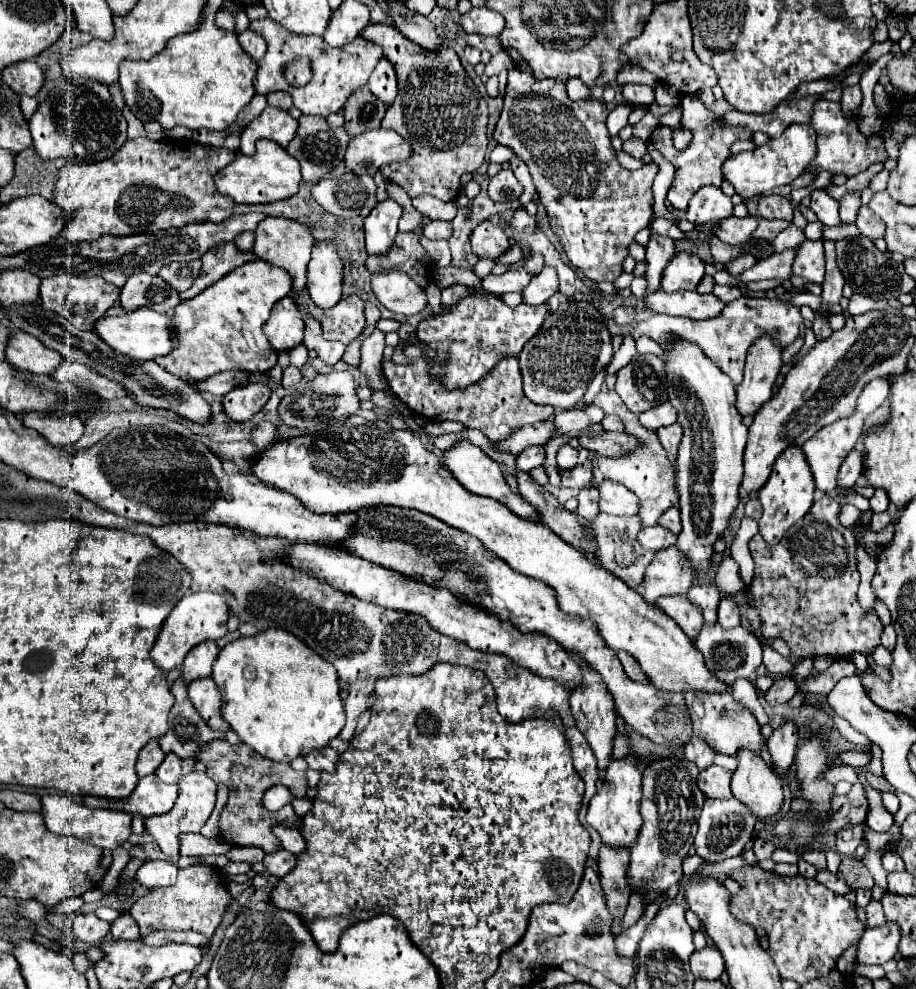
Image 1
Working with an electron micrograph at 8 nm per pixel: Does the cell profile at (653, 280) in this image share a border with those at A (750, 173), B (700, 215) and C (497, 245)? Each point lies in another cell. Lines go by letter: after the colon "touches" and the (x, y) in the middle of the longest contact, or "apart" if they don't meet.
A: apart
B: apart
C: apart

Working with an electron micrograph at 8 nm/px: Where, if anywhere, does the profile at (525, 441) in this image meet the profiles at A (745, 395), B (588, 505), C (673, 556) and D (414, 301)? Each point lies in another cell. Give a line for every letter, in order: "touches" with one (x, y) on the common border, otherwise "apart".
A: apart
B: apart
C: apart
D: apart

